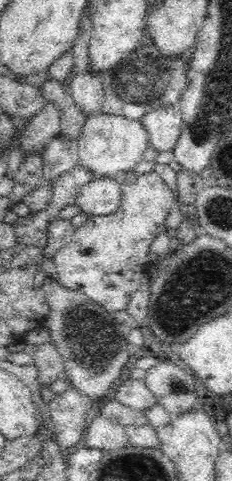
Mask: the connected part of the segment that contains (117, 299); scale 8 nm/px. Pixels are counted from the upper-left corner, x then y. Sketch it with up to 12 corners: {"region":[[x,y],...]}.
{"region":[[154,170],[121,184],[52,258],[58,281],[126,310],[166,232],[173,191]]}

